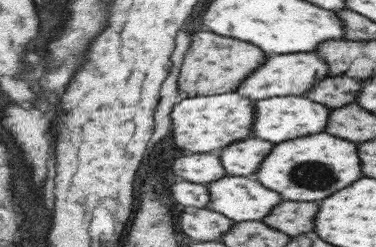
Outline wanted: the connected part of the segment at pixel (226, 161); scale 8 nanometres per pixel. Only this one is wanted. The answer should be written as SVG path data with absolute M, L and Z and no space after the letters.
M249 136L224 146L217 154L227 175L251 177L273 145Z

